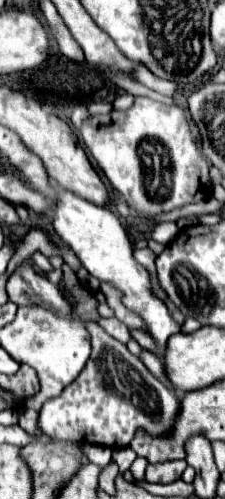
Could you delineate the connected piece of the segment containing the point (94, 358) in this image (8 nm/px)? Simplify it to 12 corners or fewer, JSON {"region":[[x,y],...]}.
{"region":[[90,322],[90,362],[42,406],[52,438],[126,448],[180,408],[126,344]]}

